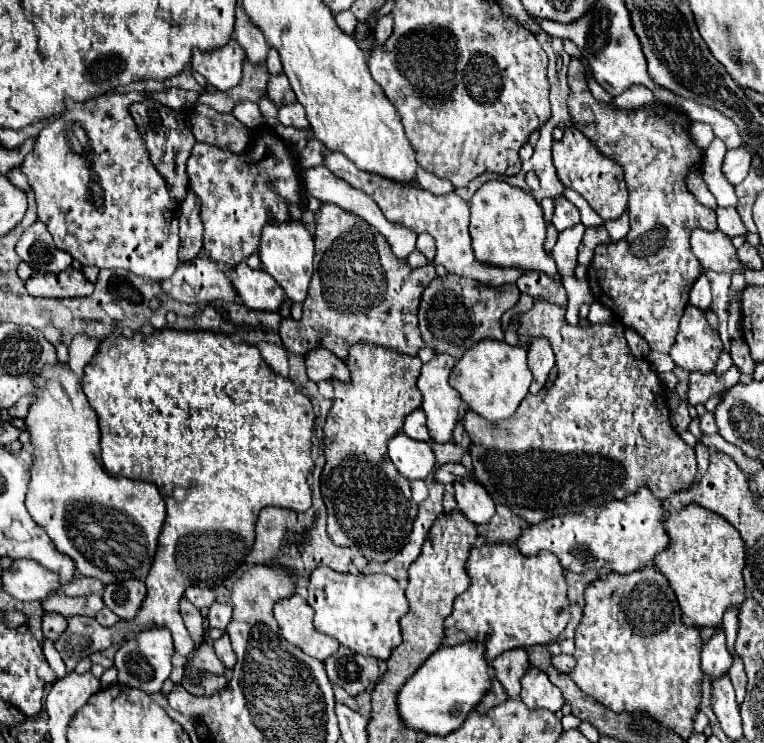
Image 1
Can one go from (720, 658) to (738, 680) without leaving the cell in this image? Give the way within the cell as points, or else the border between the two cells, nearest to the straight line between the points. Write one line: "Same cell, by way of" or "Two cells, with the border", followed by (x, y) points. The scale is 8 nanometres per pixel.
Two cells, with the border (728, 674), (728, 671), (730, 670), (732, 663), (734, 662), (734, 658)

